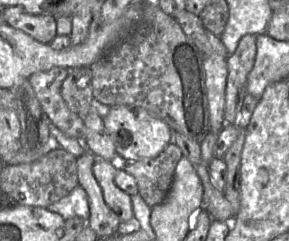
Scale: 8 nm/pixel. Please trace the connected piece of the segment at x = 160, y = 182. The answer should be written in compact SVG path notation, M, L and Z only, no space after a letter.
M169 143L157 157L127 162L122 168L135 178L139 194L153 208L166 198L182 157L181 149Z

